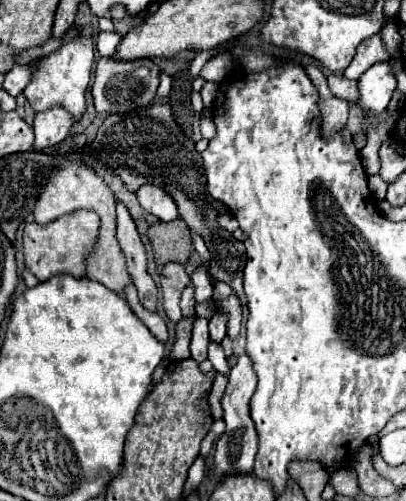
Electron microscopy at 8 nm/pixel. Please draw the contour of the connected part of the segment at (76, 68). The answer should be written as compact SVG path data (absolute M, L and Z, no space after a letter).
M91 28L77 32L77 38L73 42L67 42L57 52L43 56L37 66L37 74L25 88L25 96L31 104L31 108L35 112L45 112L49 108L61 106L71 114L73 122L79 122L83 118L83 114L87 112L85 90L89 84L93 58L95 58L95 54L93 54L93 42L91 42Z

